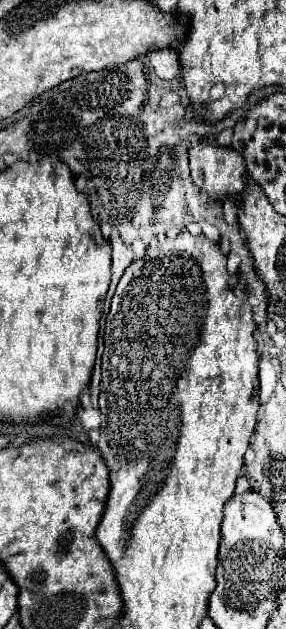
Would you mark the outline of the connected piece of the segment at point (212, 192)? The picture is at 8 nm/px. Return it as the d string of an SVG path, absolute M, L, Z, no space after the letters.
M196 140L188 142L188 154L190 154L190 170L192 170L192 180L194 184L206 192L212 200L224 200L226 196L236 198L238 192L244 190L244 156L236 152L234 148L220 146L218 142L206 142L206 140Z

